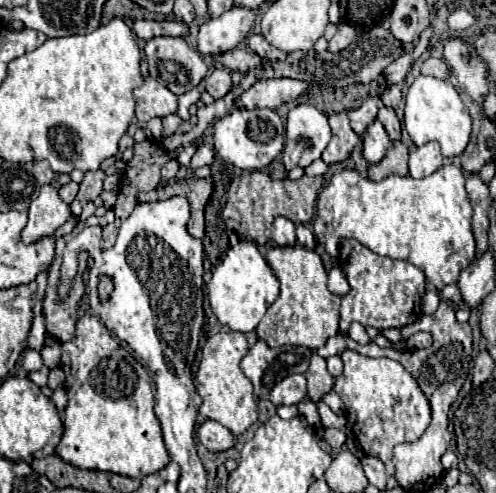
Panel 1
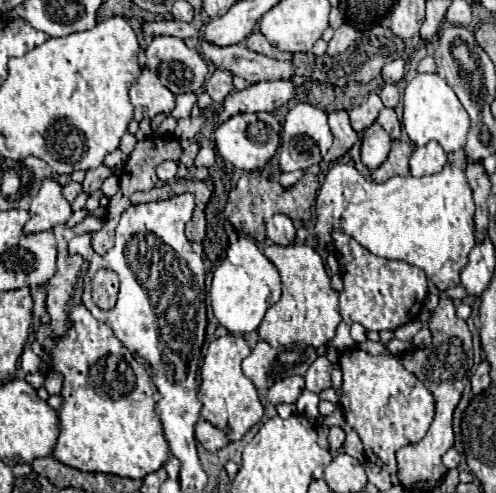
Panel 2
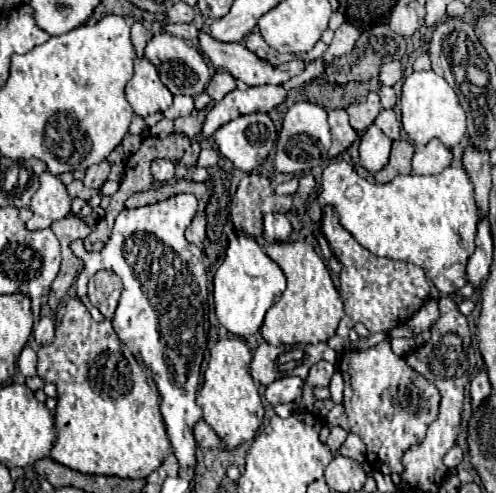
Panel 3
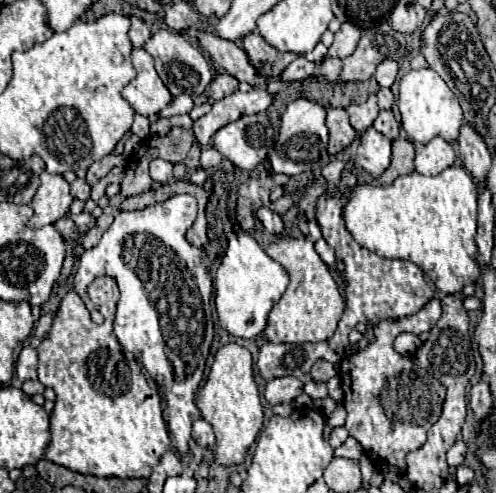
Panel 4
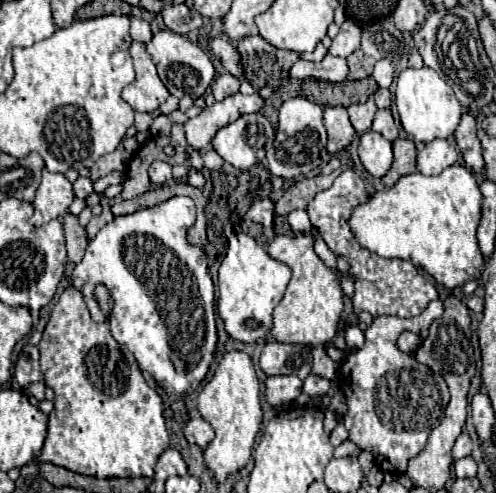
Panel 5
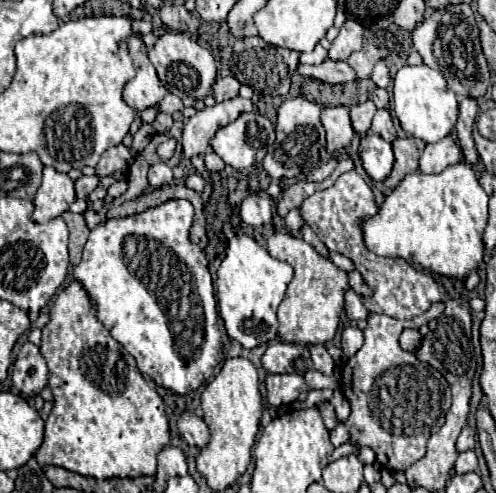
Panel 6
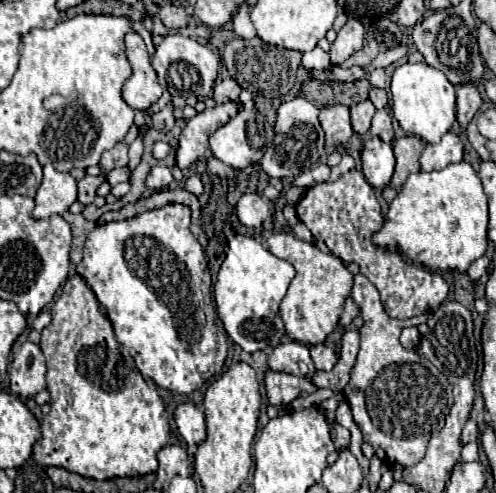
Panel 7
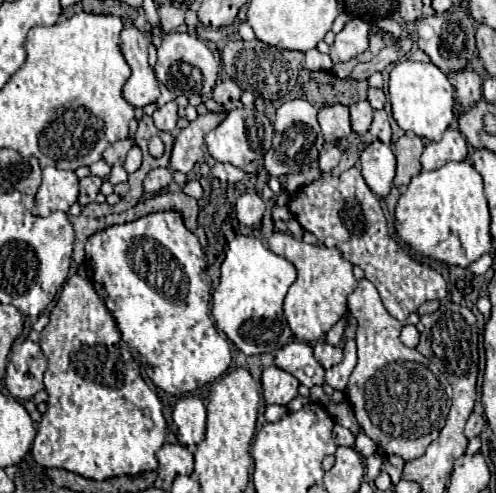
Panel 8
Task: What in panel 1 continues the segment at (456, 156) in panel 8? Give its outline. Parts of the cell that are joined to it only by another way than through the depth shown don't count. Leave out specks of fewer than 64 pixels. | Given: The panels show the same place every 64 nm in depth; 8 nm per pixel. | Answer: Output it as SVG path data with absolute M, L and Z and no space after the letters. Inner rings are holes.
M428 142L410 154L408 168L412 178L424 178L434 174L442 164L444 164L444 156L440 152L440 144Z

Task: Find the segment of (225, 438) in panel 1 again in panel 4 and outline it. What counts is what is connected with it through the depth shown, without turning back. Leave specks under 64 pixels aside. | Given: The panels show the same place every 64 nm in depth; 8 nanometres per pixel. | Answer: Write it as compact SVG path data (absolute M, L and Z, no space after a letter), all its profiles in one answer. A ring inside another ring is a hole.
M198 418L198 420L192 424L192 440L194 440L196 444L204 446L204 448L212 448L212 446L214 446L214 430L212 430L212 426L210 426L206 420Z

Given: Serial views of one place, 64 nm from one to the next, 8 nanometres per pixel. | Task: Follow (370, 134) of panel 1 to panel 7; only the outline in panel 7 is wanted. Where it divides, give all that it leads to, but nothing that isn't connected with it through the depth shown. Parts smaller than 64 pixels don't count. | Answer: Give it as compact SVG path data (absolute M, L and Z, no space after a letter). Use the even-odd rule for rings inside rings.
M370 138L364 142L362 150L362 172L368 180L368 184L376 190L384 190L394 172L394 152L392 146L382 142L380 138Z

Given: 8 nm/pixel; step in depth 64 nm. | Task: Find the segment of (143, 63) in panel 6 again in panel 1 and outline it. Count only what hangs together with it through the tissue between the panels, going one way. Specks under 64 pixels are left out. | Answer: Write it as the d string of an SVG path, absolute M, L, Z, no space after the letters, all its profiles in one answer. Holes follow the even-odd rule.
M152 76L144 78L144 84L134 90L136 100L136 118L144 124L154 116L174 114L178 108L178 96L172 94L166 86L162 86Z

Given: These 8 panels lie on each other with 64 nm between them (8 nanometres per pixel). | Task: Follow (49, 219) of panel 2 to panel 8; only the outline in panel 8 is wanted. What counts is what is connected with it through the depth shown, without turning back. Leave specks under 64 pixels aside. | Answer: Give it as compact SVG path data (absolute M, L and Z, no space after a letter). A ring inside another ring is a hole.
M48 166L42 170L42 184L36 194L36 216L50 216L56 210L68 212L78 200L78 176L72 170L58 170Z

